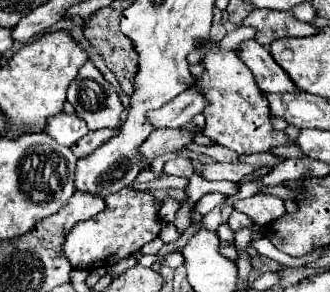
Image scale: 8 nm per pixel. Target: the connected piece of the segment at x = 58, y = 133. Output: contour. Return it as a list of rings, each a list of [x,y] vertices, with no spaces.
[[[64,111],[58,115],[52,115],[46,121],[46,129],[44,129],[46,135],[50,135],[52,139],[56,139],[60,145],[66,145],[66,147],[72,147],[88,131],[90,131],[88,125],[76,113],[64,113]]]

